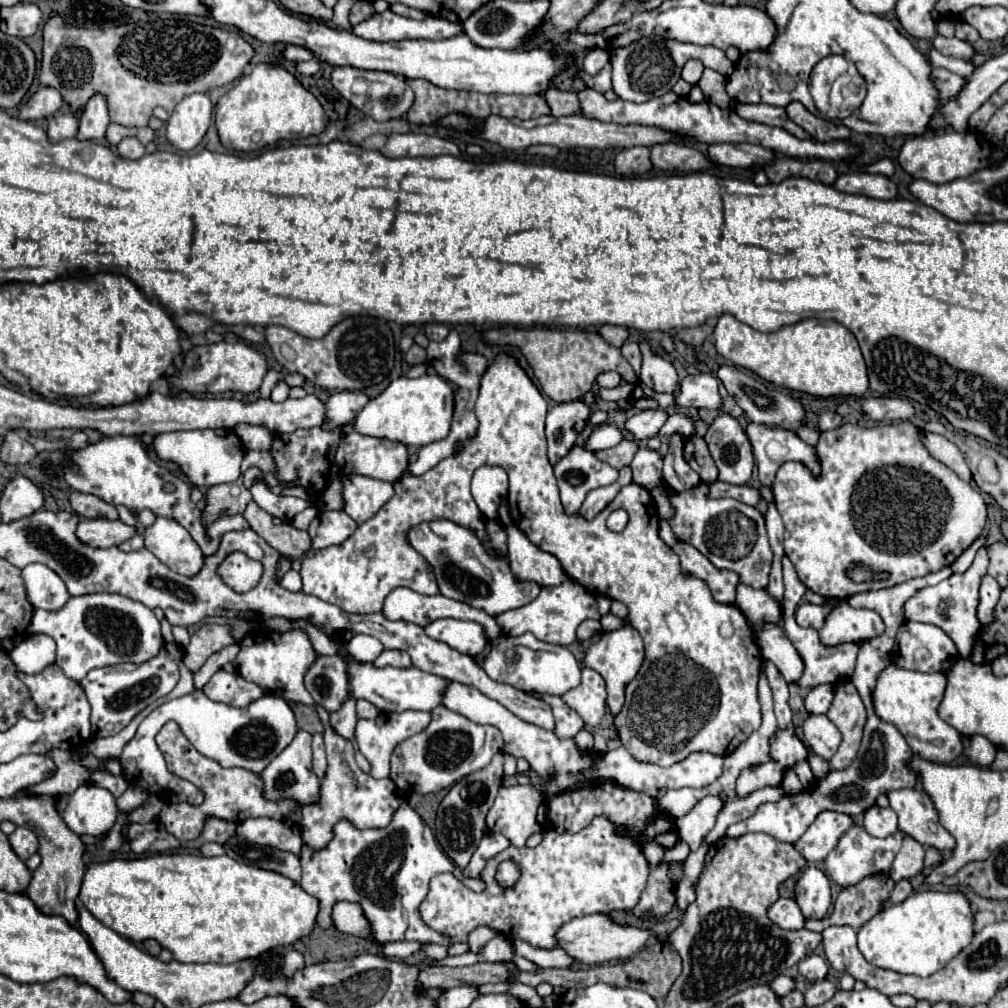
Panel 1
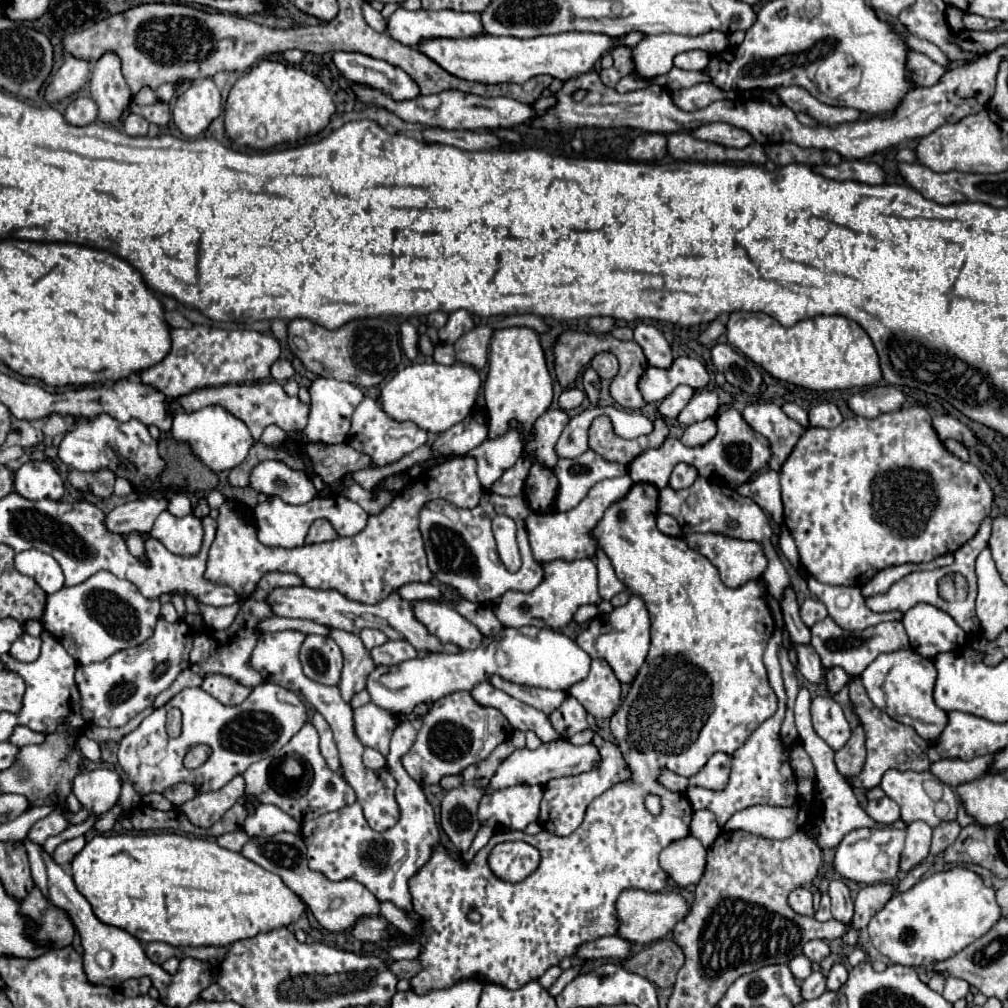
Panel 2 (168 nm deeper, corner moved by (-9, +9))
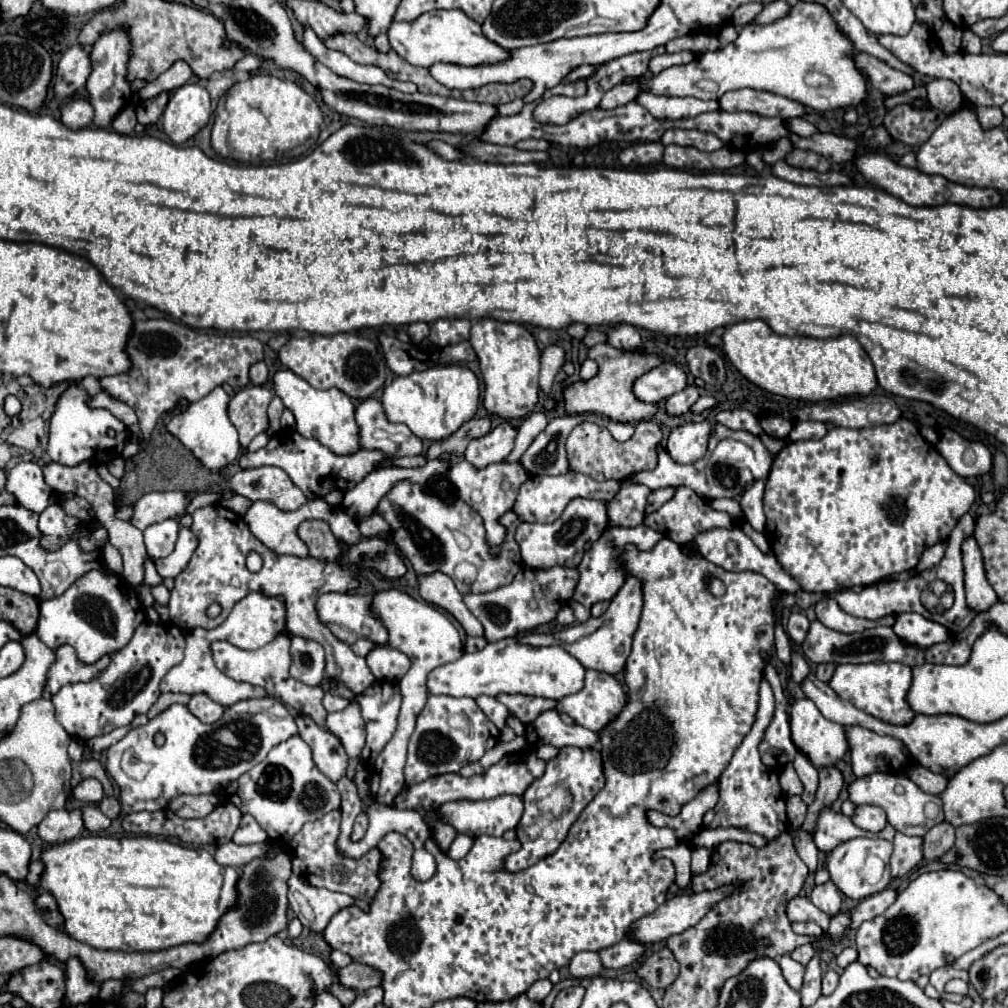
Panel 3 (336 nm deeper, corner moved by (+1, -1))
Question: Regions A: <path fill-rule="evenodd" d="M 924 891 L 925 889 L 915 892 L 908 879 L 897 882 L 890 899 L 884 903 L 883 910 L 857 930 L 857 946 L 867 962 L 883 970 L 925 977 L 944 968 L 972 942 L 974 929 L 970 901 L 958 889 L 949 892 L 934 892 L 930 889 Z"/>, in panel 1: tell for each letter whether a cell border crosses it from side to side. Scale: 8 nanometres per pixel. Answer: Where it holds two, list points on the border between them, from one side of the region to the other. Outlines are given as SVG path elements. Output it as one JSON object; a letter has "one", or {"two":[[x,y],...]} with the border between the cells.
{"A":{"two":[[914,891],[902,901],[883,908]]}}

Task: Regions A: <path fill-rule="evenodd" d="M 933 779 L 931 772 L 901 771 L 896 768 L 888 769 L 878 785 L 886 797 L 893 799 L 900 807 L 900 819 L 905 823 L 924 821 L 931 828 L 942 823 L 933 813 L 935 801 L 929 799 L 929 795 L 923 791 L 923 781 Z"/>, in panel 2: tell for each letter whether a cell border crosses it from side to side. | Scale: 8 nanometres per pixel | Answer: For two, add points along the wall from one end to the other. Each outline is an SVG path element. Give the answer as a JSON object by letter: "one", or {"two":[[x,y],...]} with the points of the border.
{"A":"one"}

